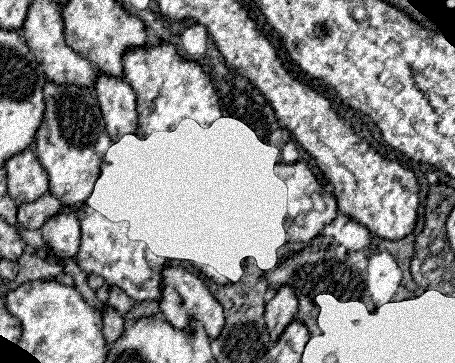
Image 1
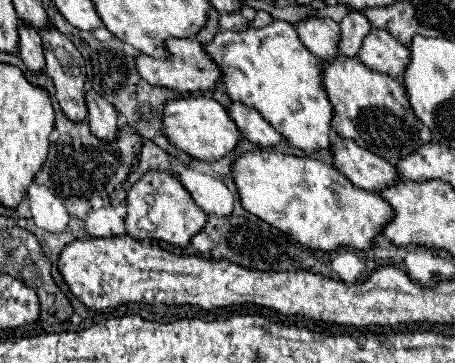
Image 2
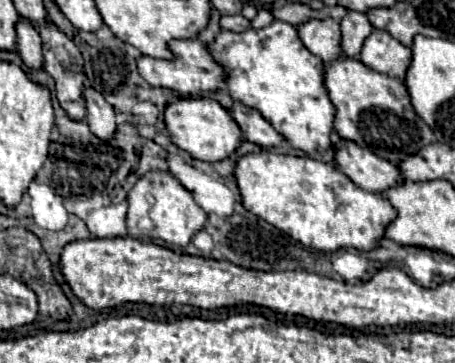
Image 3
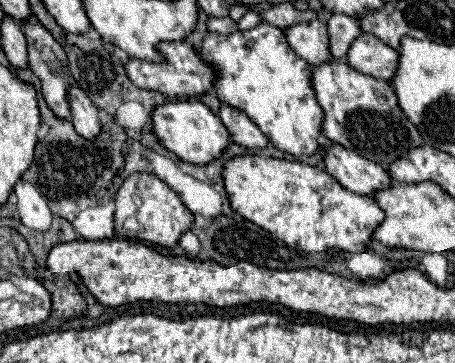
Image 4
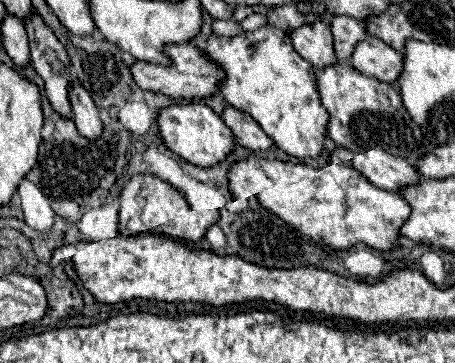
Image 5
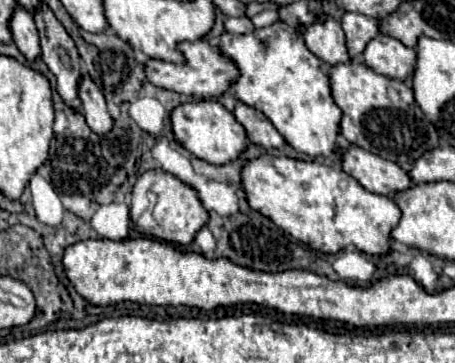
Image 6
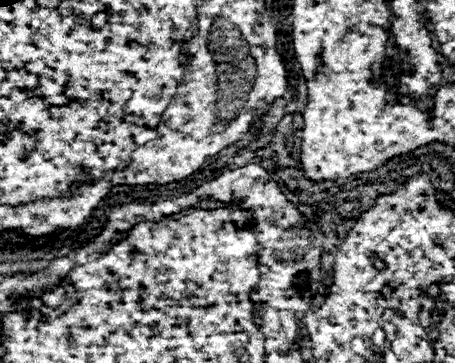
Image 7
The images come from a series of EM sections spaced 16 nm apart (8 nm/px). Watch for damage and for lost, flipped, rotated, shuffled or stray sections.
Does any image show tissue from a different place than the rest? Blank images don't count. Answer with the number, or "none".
7

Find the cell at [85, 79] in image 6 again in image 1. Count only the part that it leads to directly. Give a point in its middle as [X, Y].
[279, 311]

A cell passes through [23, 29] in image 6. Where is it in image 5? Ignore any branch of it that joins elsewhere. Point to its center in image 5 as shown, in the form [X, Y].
[15, 41]

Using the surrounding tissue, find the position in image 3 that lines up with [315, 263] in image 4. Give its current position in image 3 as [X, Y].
[301, 265]

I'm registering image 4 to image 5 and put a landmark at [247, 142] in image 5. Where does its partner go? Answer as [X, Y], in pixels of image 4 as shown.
[244, 141]

